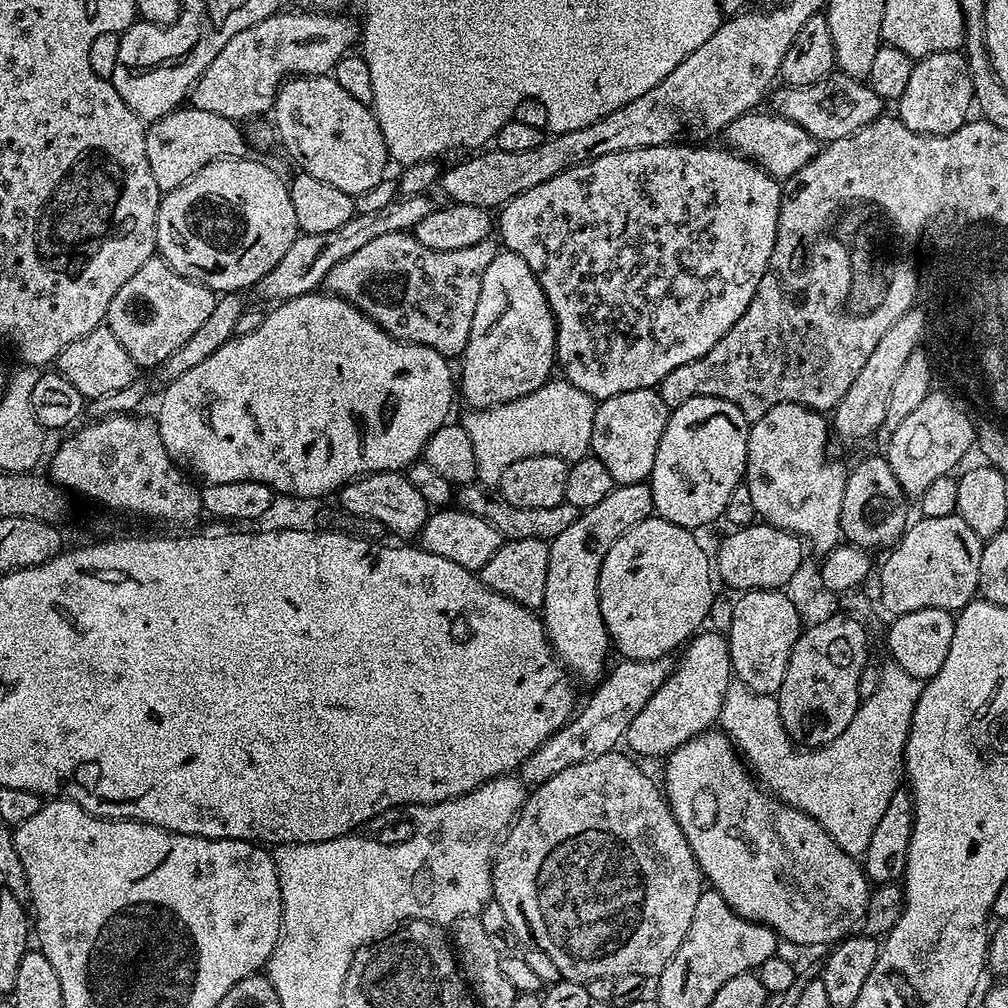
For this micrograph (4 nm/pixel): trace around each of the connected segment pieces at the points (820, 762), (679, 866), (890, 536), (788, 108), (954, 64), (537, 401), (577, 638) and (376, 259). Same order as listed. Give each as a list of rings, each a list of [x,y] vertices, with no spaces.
[[[895,666],[881,667],[878,690],[874,690],[874,694],[861,703],[850,726],[846,726],[846,730],[842,730],[842,734],[838,734],[832,744],[826,744],[823,748],[809,750],[796,745],[782,726],[779,699],[775,695],[758,694],[739,682],[733,682],[726,690],[718,724],[735,744],[737,752],[761,785],[767,786],[776,799],[783,800],[785,804],[817,820],[827,830],[829,838],[846,854],[860,858],[866,846],[870,846],[874,826],[878,826],[890,798],[901,787],[904,747],[910,734],[910,722],[914,718],[914,706],[918,706],[921,687],[921,681],[906,674],[906,670]]]
[[[620,750],[606,752],[601,756],[578,762],[574,766],[566,766],[566,770],[554,774],[554,778],[535,785],[529,791],[520,813],[512,821],[511,828],[499,841],[492,861],[492,900],[498,906],[502,906],[510,926],[514,926],[517,941],[532,940],[528,942],[550,954],[550,959],[554,966],[558,966],[563,979],[573,980],[579,984],[588,984],[593,982],[592,980],[607,981],[622,974],[642,974],[646,978],[659,977],[660,971],[670,962],[670,958],[678,954],[678,946],[682,946],[686,930],[690,930],[690,922],[694,918],[694,910],[698,906],[698,898],[702,891],[702,873],[671,808],[668,807],[661,785],[657,781],[655,784],[635,764],[637,761],[631,755],[628,756],[623,756]]]
[[[883,455],[868,456],[856,469],[847,473],[846,494],[842,494],[842,514],[840,515],[840,531],[843,539],[857,548],[888,550],[904,534],[910,523],[908,516],[909,497],[905,495],[894,470],[890,470],[887,459]]]
[[[839,70],[810,86],[784,86],[781,89],[780,97],[776,100],[777,106],[780,107],[777,108],[779,115],[790,118],[790,122],[798,122],[798,126],[802,126],[802,130],[809,132],[817,142],[846,138],[886,112],[885,100],[874,94],[868,83]]]
[[[959,51],[919,57],[913,63],[910,82],[902,90],[898,107],[899,120],[915,132],[945,136],[961,128],[970,119],[968,111],[974,108],[967,59]]]
[[[552,378],[538,390],[517,400],[497,404],[490,408],[465,411],[462,423],[466,434],[470,434],[470,442],[474,442],[474,458],[478,462],[476,475],[479,483],[485,486],[499,485],[502,470],[506,470],[506,466],[510,466],[510,462],[518,462],[522,458],[560,456],[565,462],[575,462],[581,460],[583,456],[589,455],[592,447],[592,427],[596,406],[597,401],[582,390],[578,390],[578,386],[574,386],[569,380]]]
[[[647,483],[622,484],[613,487],[612,492],[606,494],[602,502],[598,502],[598,506],[583,509],[577,515],[576,520],[570,522],[570,527],[562,530],[562,534],[558,534],[558,538],[554,538],[549,543],[550,562],[546,566],[546,598],[542,609],[544,629],[548,635],[548,642],[556,654],[556,659],[577,681],[578,679],[599,681],[605,675],[604,659],[607,658],[608,652],[610,653],[608,631],[600,613],[600,599],[598,598],[598,574],[602,570],[602,562],[606,554],[610,554],[610,546],[614,546],[614,542],[622,538],[622,534],[626,534],[634,526],[641,524],[643,520],[653,515],[653,512],[652,490]]]
[[[411,231],[395,232],[394,234],[382,234],[382,238],[370,238],[370,242],[366,242],[366,246],[354,250],[354,254],[350,254],[348,258],[342,258],[342,262],[338,262],[338,266],[334,266],[334,270],[330,270],[330,274],[324,279],[323,287],[327,289],[331,295],[340,296],[343,300],[348,300],[362,314],[366,314],[373,320],[375,324],[384,332],[388,332],[396,340],[405,340],[408,344],[421,344],[427,348],[432,348],[438,354],[442,354],[446,358],[463,357],[466,350],[466,342],[470,342],[470,326],[474,322],[474,310],[478,310],[478,294],[482,290],[482,274],[486,274],[486,266],[490,266],[490,262],[494,262],[498,251],[498,244],[495,239],[489,238],[478,242],[474,246],[466,246],[466,250],[446,250],[439,252],[438,250],[430,250],[426,246],[422,246],[422,242],[416,240],[415,235]]]

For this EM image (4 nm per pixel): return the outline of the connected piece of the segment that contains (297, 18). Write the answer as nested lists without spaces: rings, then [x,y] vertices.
[[[281,10],[254,26],[246,26],[206,66],[190,93],[191,107],[210,110],[222,118],[247,122],[271,113],[272,103],[283,81],[293,76],[323,76],[331,73],[352,43],[359,41],[362,28],[345,14],[311,10]]]

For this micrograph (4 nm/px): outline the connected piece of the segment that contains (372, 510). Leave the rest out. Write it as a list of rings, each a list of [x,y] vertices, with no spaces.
[[[369,472],[367,476],[360,476],[350,481],[340,489],[339,507],[358,518],[366,518],[381,524],[389,533],[396,536],[419,537],[424,528],[424,521],[430,515],[429,505],[425,504],[422,494],[410,486],[407,475],[398,472]]]

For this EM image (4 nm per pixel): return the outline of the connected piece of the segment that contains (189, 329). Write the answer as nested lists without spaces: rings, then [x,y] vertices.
[[[153,258],[144,263],[142,270],[138,270],[138,274],[130,278],[130,282],[125,282],[118,289],[114,298],[110,298],[106,326],[114,334],[114,338],[118,338],[122,346],[126,346],[135,364],[141,369],[152,370],[168,355],[182,347],[192,334],[197,333],[202,322],[213,313],[217,299],[217,293],[205,284],[195,284],[193,280],[179,276],[165,260]]]

